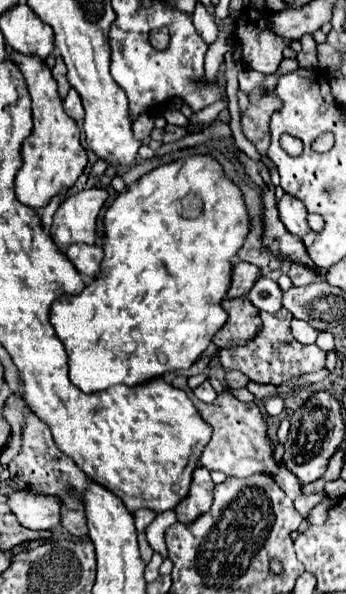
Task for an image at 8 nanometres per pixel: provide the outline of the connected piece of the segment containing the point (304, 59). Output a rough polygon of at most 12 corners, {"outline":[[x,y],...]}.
{"outline":[[311,34],[299,42],[299,66],[317,68],[317,44]]}

